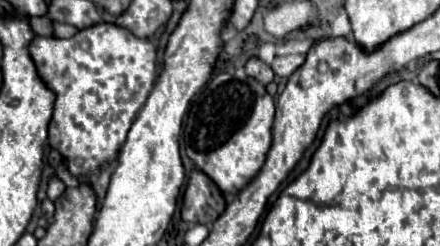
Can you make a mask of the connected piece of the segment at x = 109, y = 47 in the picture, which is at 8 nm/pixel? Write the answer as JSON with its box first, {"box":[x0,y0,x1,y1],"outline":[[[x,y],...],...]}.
{"box":[29,23,157,177],"outline":[[[99,23],[81,29],[77,35],[69,39],[37,35],[29,49],[33,53],[33,61],[37,61],[37,71],[41,73],[41,77],[45,77],[49,89],[53,89],[57,95],[53,119],[49,125],[49,145],[55,147],[67,159],[71,175],[79,177],[97,173],[101,163],[117,157],[119,147],[125,143],[139,109],[145,105],[153,89],[157,69],[157,51],[153,41],[135,37],[125,27],[113,23]]]}

